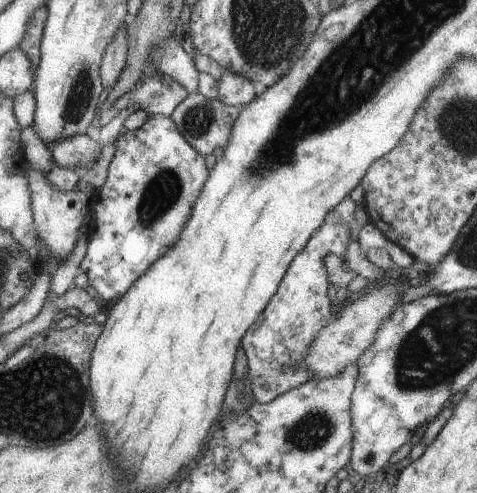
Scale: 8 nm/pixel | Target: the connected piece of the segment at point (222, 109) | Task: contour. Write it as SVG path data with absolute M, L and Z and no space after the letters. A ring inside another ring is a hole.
M188 94L170 114L177 130L189 141L189 144L203 156L213 154L217 148L227 148L229 136L235 120L243 112L243 106L229 105L222 99L209 99L199 94Z

